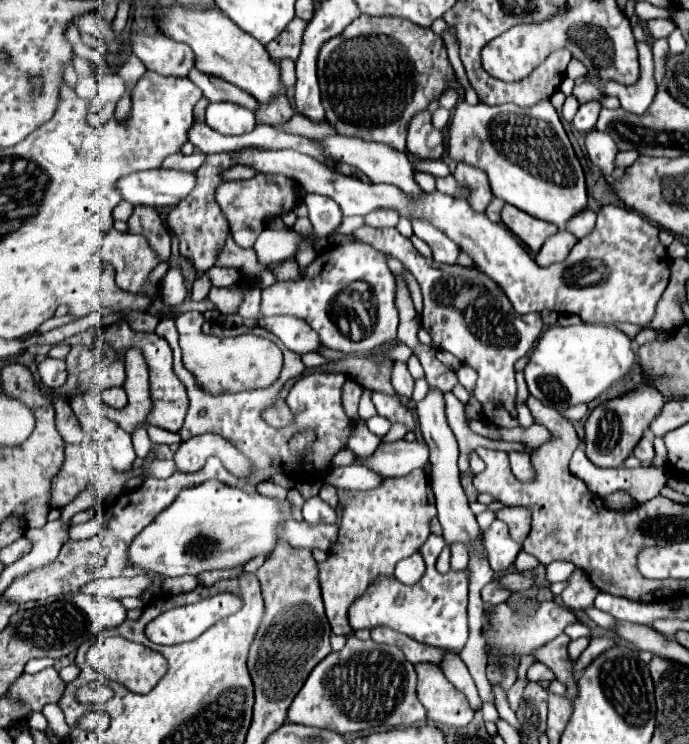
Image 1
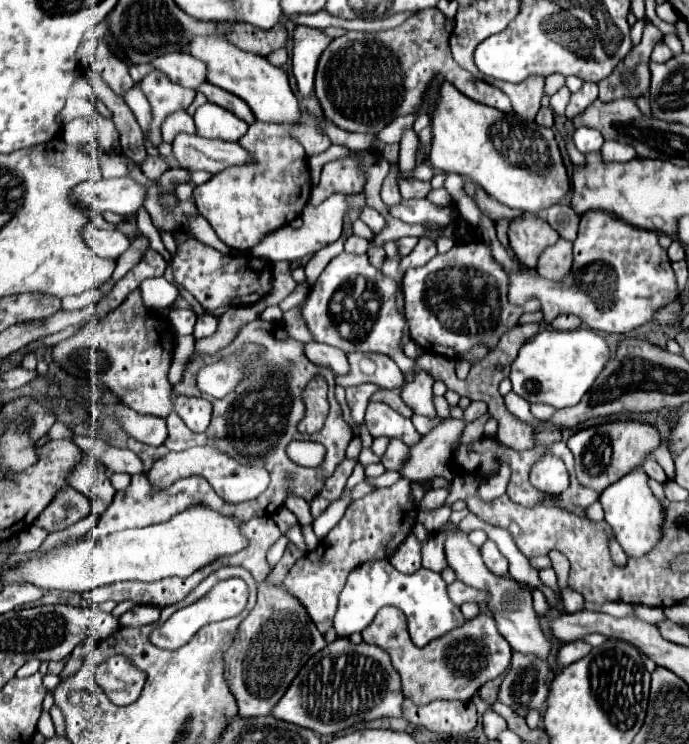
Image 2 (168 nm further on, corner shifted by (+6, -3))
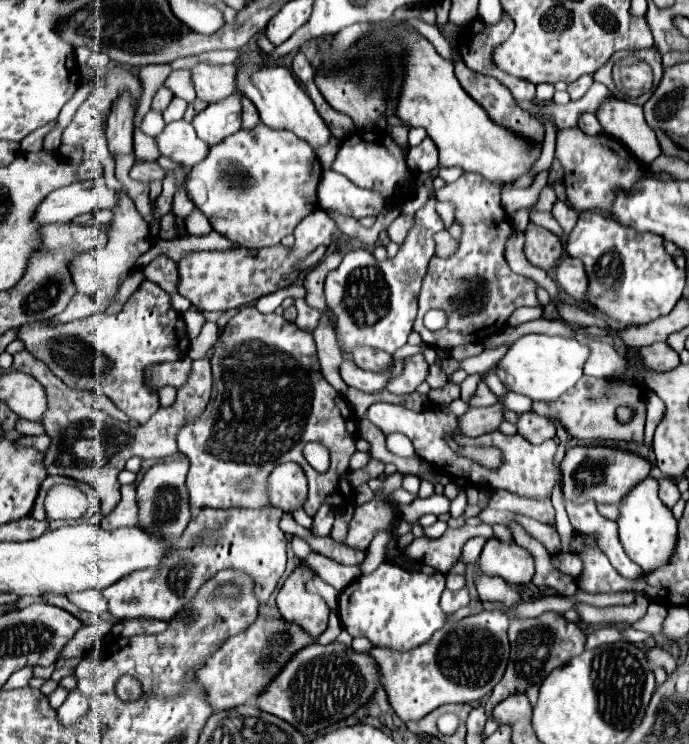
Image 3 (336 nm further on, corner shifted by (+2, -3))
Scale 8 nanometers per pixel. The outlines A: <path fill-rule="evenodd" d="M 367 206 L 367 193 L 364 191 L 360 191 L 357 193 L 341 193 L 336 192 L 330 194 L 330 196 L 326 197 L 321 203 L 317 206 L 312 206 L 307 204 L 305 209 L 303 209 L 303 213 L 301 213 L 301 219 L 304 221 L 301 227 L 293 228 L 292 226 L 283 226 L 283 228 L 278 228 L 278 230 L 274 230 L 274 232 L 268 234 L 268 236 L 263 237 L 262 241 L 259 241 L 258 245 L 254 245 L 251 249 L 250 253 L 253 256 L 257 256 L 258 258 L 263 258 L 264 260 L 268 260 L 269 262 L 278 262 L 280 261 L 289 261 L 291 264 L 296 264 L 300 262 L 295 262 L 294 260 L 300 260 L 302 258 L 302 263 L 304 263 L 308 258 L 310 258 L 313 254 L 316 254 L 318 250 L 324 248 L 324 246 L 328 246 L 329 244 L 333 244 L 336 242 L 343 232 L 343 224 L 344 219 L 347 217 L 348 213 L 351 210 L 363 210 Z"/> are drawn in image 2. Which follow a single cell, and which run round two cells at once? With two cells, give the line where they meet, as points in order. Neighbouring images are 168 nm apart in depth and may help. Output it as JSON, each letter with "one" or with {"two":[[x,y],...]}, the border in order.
{"A":"one"}

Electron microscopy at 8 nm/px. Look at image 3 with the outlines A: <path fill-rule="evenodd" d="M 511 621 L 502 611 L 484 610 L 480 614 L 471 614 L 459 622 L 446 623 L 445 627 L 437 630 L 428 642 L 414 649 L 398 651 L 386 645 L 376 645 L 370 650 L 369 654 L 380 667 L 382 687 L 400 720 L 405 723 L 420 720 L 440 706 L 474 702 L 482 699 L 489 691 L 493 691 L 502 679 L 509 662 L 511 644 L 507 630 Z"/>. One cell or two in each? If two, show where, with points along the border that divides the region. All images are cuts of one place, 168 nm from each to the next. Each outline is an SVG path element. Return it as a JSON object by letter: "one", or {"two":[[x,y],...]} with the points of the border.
{"A":"one"}

